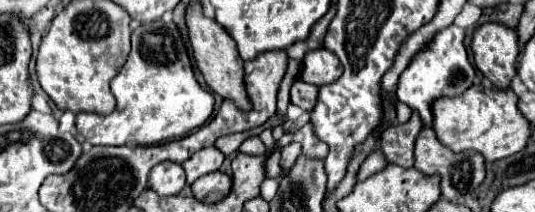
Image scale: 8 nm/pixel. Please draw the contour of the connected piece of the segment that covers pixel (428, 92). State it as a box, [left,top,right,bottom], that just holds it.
[397,25,475,127]

